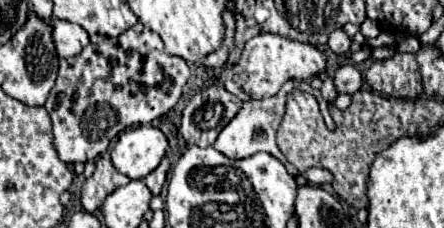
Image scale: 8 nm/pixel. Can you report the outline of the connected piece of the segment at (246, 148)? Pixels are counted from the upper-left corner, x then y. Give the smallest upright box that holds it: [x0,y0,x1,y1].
[213,81,335,177]

